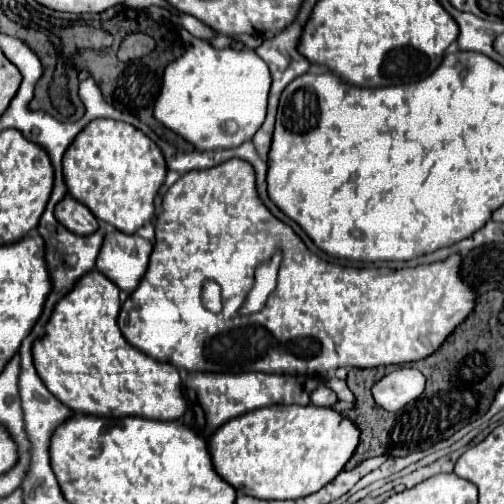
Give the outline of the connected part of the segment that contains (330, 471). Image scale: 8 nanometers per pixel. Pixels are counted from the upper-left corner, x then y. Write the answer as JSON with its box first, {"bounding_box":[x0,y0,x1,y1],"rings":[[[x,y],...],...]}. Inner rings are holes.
{"bounding_box":[207,405,361,499],"rings":[[[275,405],[235,417],[233,421],[219,427],[209,437],[207,445],[213,455],[215,471],[237,491],[259,499],[299,499],[319,491],[343,471],[345,463],[353,457],[359,445],[359,435],[361,431],[357,429],[357,423],[341,417],[341,413],[331,407]]]}

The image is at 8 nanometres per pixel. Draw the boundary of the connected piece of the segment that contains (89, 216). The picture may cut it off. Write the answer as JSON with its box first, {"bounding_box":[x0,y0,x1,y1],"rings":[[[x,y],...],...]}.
{"bounding_box":[55,195,99,235],"rings":[[[65,195],[65,199],[55,207],[55,217],[71,233],[77,233],[77,235],[89,235],[89,233],[95,233],[99,229],[99,223],[93,217],[93,213],[69,195]]]}

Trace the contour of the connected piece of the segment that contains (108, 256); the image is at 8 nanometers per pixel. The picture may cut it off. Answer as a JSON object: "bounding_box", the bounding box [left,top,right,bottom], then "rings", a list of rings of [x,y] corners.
{"bounding_box":[95,229,151,295],"rings":[[[115,229],[105,235],[95,269],[129,295],[145,275],[151,251],[151,241]]]}

